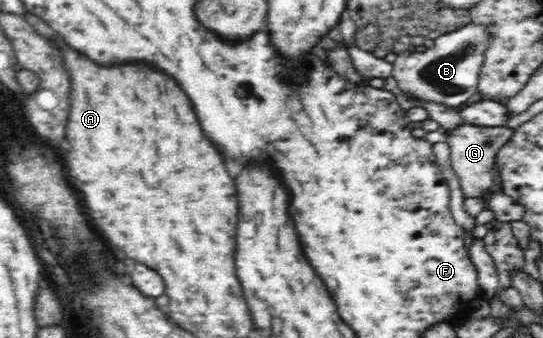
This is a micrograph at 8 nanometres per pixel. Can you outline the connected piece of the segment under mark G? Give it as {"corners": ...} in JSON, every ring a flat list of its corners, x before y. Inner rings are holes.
{"corners":[[466,123,445,132,446,144,450,147,451,165,466,198,482,197,486,208,489,208,494,184,492,167,495,164,495,156,498,150,510,140,513,132,514,129,508,127,482,127]]}

